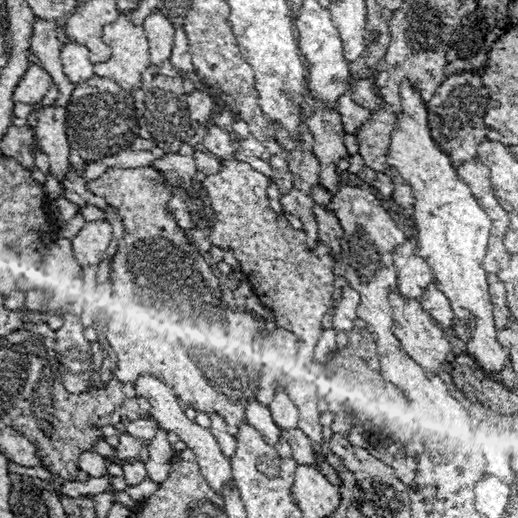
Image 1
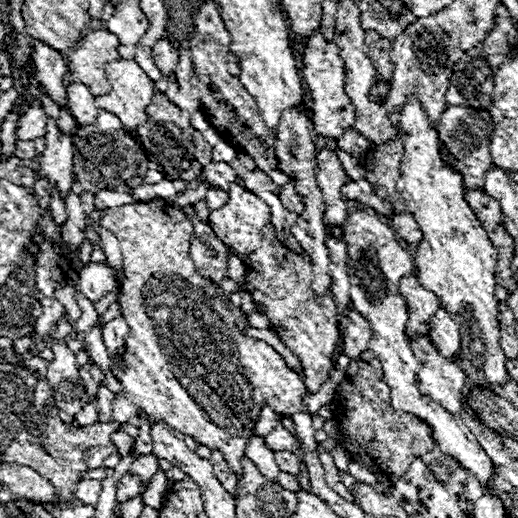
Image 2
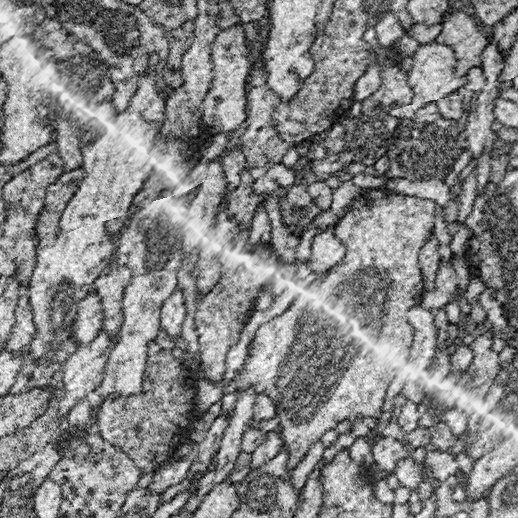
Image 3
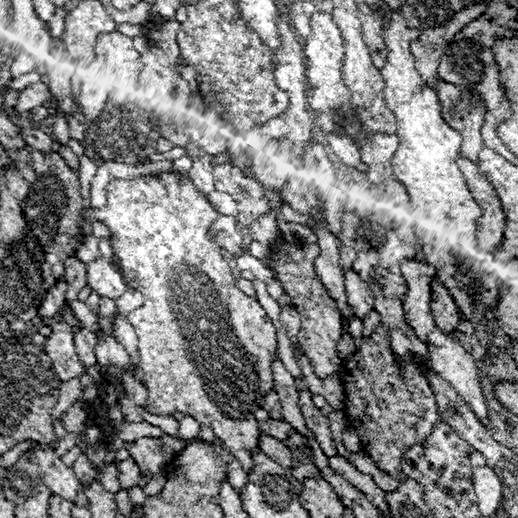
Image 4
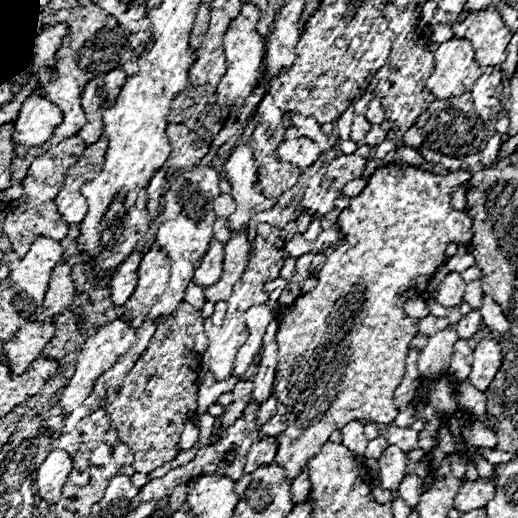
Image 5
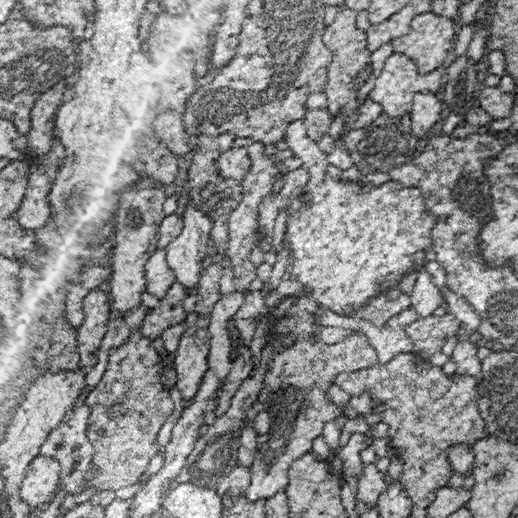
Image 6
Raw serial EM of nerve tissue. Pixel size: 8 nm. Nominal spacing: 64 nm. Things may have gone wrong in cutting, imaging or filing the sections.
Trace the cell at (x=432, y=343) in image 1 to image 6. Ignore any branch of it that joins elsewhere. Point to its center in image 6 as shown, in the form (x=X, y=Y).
(x=44, y=408)

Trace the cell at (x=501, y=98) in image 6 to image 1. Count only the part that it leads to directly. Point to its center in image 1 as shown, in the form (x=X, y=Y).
(x=31, y=89)

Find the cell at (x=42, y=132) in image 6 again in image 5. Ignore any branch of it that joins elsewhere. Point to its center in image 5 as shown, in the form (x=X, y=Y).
(x=101, y=93)

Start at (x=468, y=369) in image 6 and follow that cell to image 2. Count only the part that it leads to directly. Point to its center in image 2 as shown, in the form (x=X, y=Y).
(x=69, y=389)

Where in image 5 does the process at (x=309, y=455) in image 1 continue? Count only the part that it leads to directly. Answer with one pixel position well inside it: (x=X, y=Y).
(x=272, y=428)

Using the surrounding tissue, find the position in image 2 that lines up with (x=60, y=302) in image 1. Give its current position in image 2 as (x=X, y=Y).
(x=54, y=337)

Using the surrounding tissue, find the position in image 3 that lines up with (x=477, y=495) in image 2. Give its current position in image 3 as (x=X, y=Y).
(x=57, y=484)

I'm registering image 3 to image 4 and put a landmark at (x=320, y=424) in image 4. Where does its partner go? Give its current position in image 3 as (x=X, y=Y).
(x=215, y=433)

